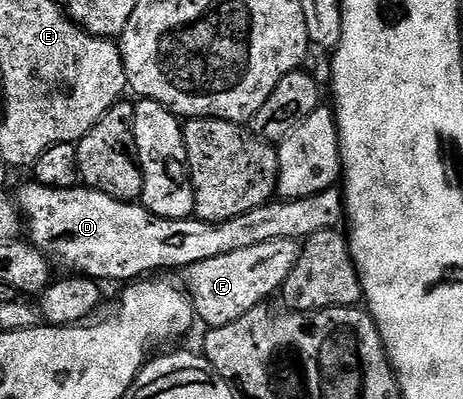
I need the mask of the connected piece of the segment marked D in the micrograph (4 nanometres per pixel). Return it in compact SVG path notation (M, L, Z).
M29 182L23 186L19 192L16 192L16 203L24 217L25 227L28 229L29 243L35 248L39 248L45 256L50 257L55 265L58 264L62 268L67 268L67 273L77 274L83 278L89 278L95 282L103 282L102 280L126 280L122 282L134 282L139 278L149 277L151 274L162 274L165 268L179 268L185 270L191 268L196 262L208 262L208 258L220 258L220 254L232 254L235 250L244 250L248 246L260 246L260 242L272 242L276 238L284 238L285 240L297 240L305 242L309 240L312 234L320 234L321 232L332 232L339 227L338 223L347 219L346 215L346 198L343 189L338 186L321 190L319 193L312 194L310 197L296 197L294 199L275 198L269 204L260 206L256 210L248 210L248 214L240 214L231 220L221 220L215 224L210 224L207 220L199 220L191 218L188 220L173 220L172 218L160 218L156 214L152 214L147 208L142 207L141 203L131 202L129 200L117 200L108 194L98 192L95 188L87 188L85 186L75 186L72 188L49 188L37 182Z

